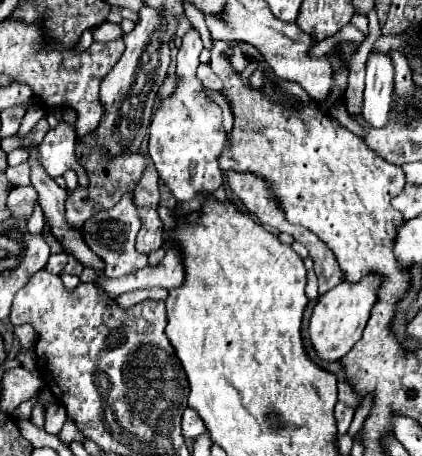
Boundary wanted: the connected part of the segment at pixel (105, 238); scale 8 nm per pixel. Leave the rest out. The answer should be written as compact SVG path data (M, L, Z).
M125 192L113 208L97 212L83 224L85 242L99 258L103 258L105 274L109 278L119 278L119 276L131 274L149 264L149 256L135 250L135 236L137 236L139 228L141 228L141 222L135 212L135 206L133 206L133 196L129 192Z

